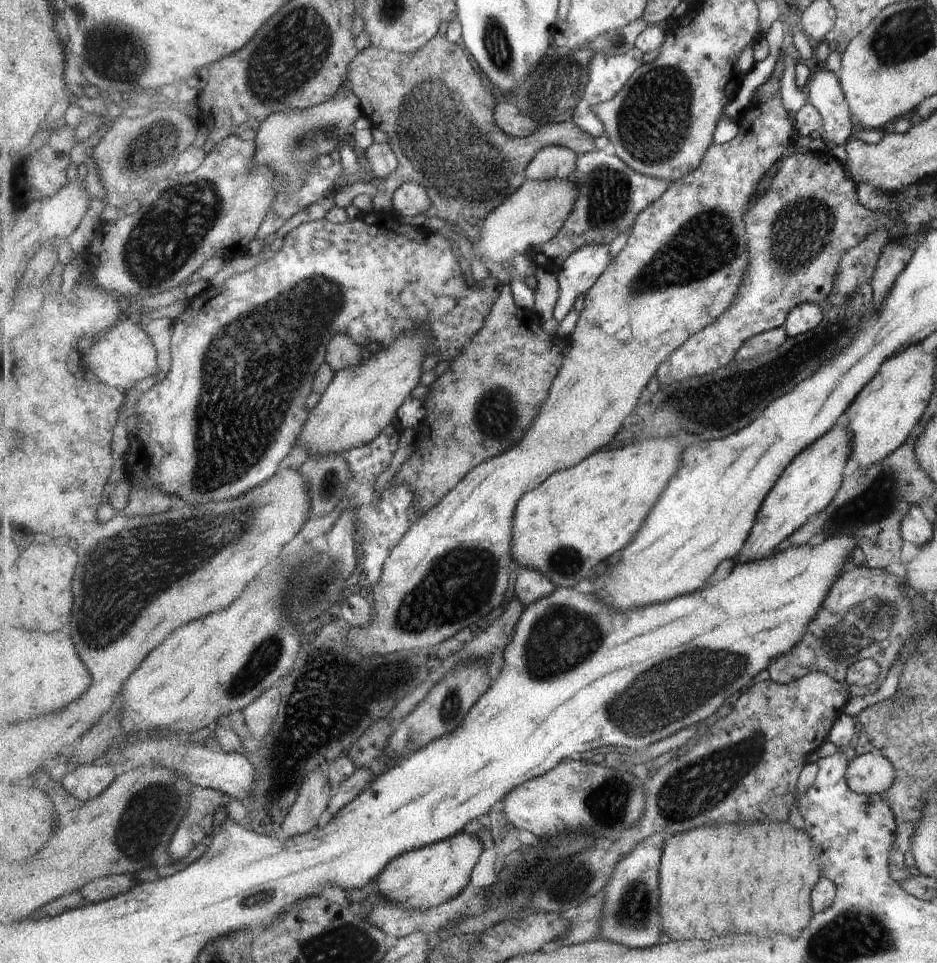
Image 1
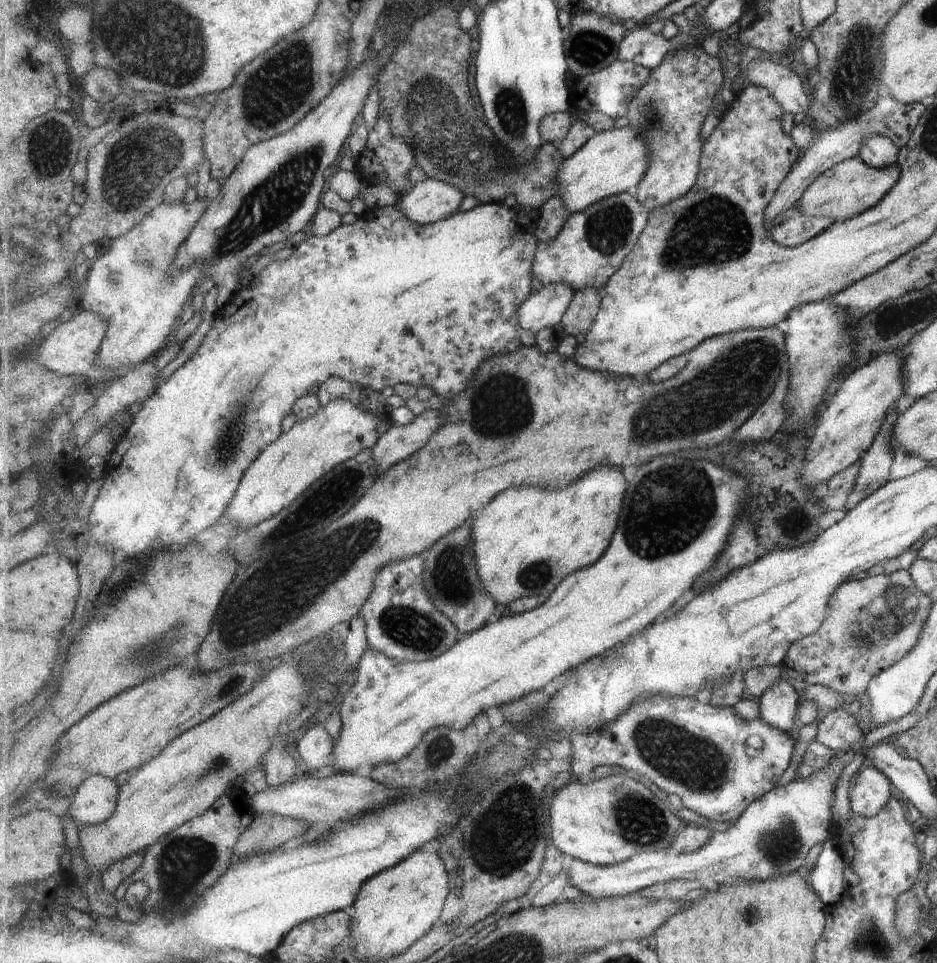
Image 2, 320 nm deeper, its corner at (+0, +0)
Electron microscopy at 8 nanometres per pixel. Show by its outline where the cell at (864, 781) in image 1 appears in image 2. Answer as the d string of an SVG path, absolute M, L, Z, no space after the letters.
M871 765L854 775L855 784L848 794L850 810L862 817L872 817L887 804L890 782Z

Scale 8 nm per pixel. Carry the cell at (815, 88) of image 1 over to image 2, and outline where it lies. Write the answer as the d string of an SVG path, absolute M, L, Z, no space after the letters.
M869 135L859 149L859 160L868 167L882 169L889 165L895 165L898 148L891 144L888 138L877 135Z

